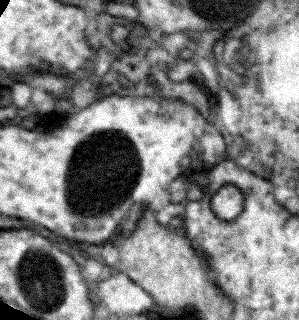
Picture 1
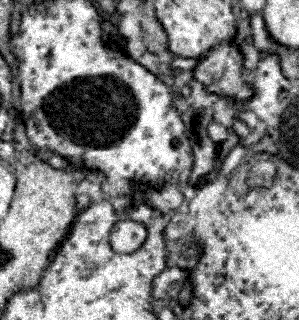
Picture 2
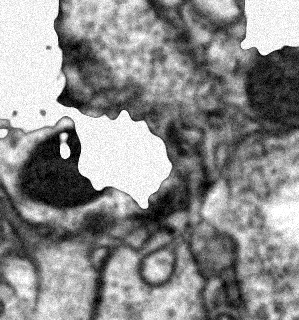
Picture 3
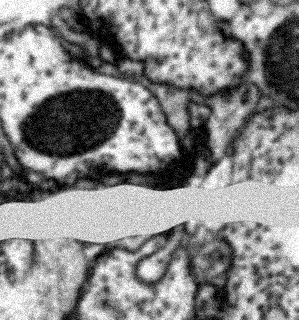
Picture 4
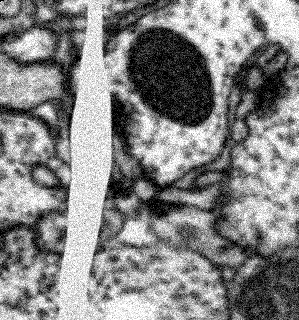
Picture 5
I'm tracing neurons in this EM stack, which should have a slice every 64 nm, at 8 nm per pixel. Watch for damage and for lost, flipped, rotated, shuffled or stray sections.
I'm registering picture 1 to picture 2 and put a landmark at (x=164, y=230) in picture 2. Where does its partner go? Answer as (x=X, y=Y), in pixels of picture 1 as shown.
(x=239, y=166)

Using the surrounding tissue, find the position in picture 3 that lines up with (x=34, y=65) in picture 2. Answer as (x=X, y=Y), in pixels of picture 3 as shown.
(x=1, y=149)

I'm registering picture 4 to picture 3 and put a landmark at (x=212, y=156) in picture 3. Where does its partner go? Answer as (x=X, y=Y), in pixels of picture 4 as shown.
(x=219, y=132)

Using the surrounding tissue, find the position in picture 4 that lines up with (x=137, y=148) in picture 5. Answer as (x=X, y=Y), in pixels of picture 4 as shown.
(x=133, y=166)

